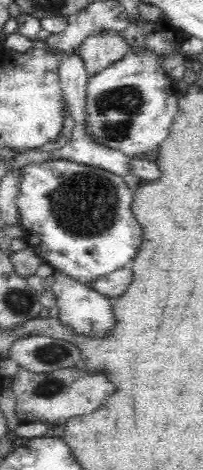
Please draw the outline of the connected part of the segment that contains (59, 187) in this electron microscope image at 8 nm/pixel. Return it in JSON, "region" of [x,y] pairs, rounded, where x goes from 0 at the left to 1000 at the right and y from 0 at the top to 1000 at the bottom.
{"region":[[[227,340],[212,345],[148,347],[108,355],[118,372],[108,372],[108,389],[99,389],[99,411],[79,419],[79,436],[94,449],[94,474],[89,479],[113,489],[118,509],[133,521],[148,523],[177,543],[192,543],[217,560],[246,564],[266,577],[300,579],[300,585],[325,585],[379,594],[394,602],[443,606],[448,600],[493,594],[532,581],[552,581],[596,568],[645,564],[660,547],[700,521],[709,509],[709,489],[690,481],[690,472],[670,466],[665,453],[650,451],[650,428],[660,415],[640,409],[640,402],[621,396],[611,381],[567,368],[502,360],[498,355],[399,349],[369,343],[335,340]]]}

